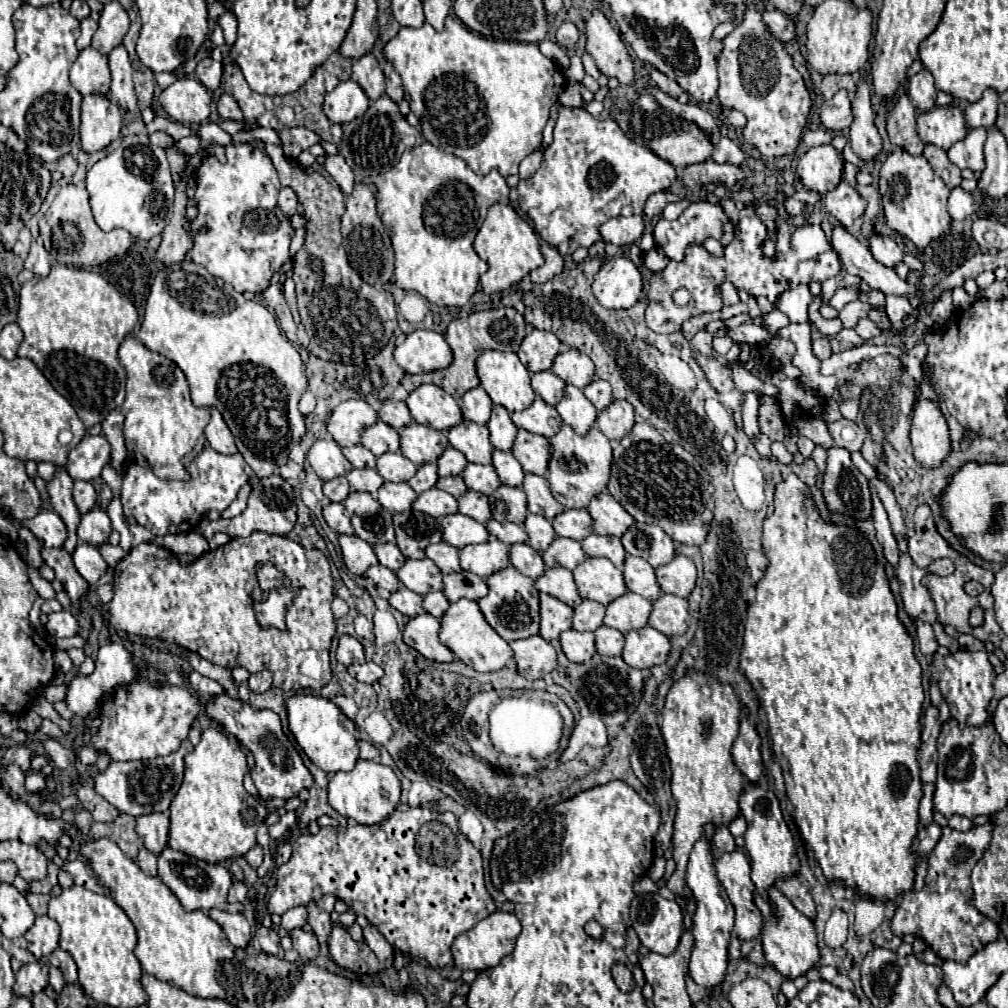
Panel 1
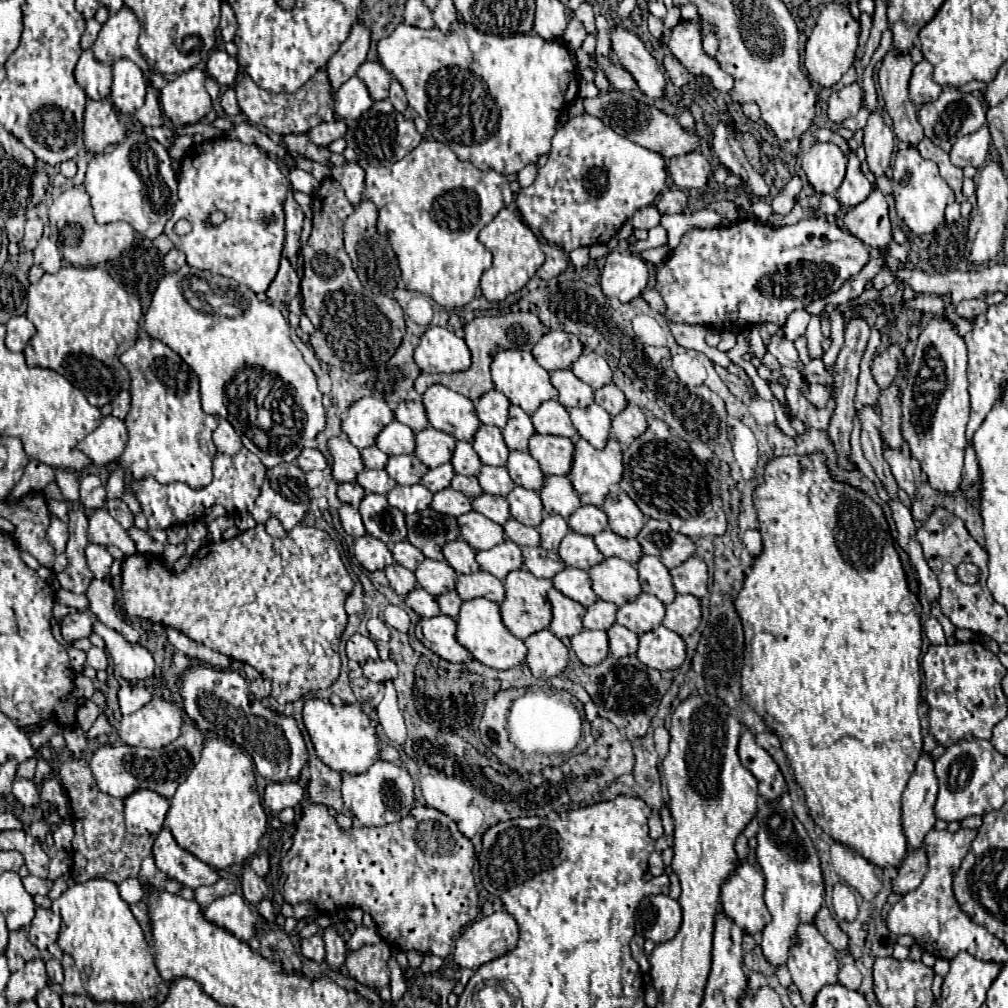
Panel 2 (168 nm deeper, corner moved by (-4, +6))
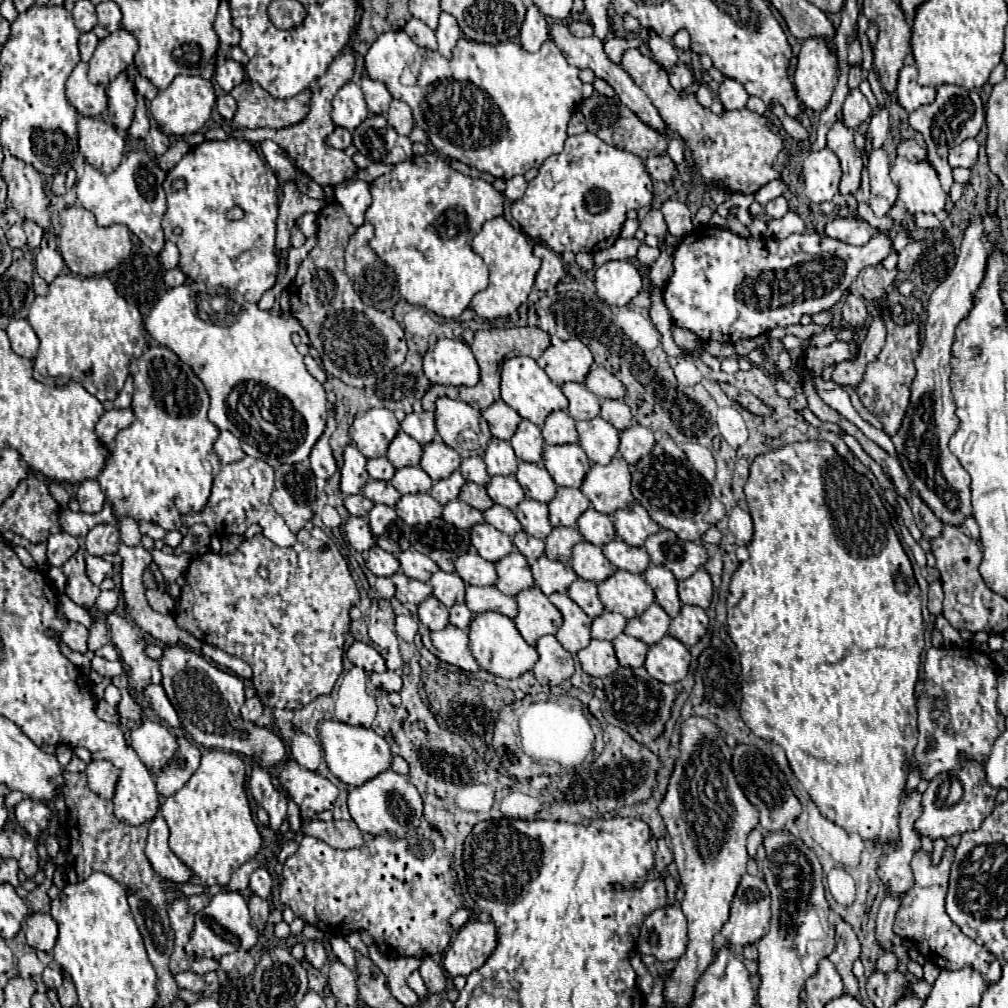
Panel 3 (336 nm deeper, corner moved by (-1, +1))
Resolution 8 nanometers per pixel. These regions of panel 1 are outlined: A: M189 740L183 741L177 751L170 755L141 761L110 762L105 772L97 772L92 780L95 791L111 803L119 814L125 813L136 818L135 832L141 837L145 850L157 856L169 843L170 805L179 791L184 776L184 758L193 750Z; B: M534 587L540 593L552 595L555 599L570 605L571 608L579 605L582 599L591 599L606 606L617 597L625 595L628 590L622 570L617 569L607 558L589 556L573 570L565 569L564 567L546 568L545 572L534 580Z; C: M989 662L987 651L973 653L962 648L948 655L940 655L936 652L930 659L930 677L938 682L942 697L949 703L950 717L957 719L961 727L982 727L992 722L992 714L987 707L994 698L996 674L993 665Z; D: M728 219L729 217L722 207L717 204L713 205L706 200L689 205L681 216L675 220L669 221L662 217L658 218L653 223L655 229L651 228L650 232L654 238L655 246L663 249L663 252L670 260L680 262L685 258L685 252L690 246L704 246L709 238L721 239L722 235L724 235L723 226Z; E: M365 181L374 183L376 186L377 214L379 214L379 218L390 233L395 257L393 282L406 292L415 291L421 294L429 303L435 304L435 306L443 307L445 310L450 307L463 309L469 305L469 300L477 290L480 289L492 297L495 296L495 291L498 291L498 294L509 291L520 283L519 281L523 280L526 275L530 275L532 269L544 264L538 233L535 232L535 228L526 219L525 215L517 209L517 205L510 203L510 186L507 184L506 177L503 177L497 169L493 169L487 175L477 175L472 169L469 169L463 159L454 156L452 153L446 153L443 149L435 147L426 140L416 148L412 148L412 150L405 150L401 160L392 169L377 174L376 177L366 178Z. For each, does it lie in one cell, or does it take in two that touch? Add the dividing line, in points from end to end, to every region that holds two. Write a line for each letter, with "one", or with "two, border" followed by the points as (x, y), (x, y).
A: two, border (168, 812), (151, 812), (136, 818)
B: two, border (572, 570), (571, 573), (576, 589), (582, 598)
C: one
D: one
E: two, border (509, 202), (494, 203), (474, 236), (473, 248), (488, 267), (479, 277), (479, 288)

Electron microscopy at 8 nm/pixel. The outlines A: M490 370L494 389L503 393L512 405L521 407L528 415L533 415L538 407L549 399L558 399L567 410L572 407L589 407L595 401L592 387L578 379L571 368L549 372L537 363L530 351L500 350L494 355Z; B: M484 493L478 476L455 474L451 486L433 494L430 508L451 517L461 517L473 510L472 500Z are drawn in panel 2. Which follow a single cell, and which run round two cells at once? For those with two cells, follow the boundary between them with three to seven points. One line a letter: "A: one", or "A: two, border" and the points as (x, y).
A: two, border (550, 372), (549, 379), (557, 391), (558, 398)
B: two, border (449, 486), (461, 492), (472, 499)

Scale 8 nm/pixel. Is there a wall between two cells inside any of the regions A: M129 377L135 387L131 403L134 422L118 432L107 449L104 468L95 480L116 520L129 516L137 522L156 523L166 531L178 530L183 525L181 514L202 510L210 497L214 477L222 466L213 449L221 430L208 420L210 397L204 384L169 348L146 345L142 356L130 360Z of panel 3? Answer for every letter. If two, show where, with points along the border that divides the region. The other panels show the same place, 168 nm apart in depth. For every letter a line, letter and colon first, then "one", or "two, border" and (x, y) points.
A: one

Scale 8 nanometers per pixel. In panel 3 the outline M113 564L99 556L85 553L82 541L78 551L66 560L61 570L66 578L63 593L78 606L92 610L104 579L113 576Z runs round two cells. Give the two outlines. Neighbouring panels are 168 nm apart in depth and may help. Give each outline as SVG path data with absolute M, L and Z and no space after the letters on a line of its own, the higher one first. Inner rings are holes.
M82 541L78 551L61 566L66 578L63 593L78 606L92 610L101 589L90 581L86 573L85 546Z
M85 553L86 573L95 586L100 586L104 579L113 576L113 564L99 556Z

